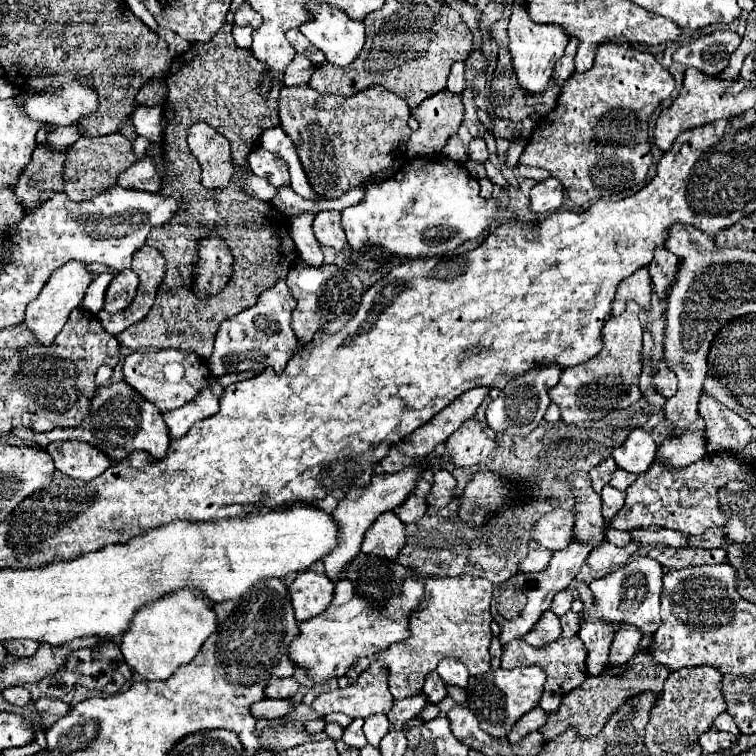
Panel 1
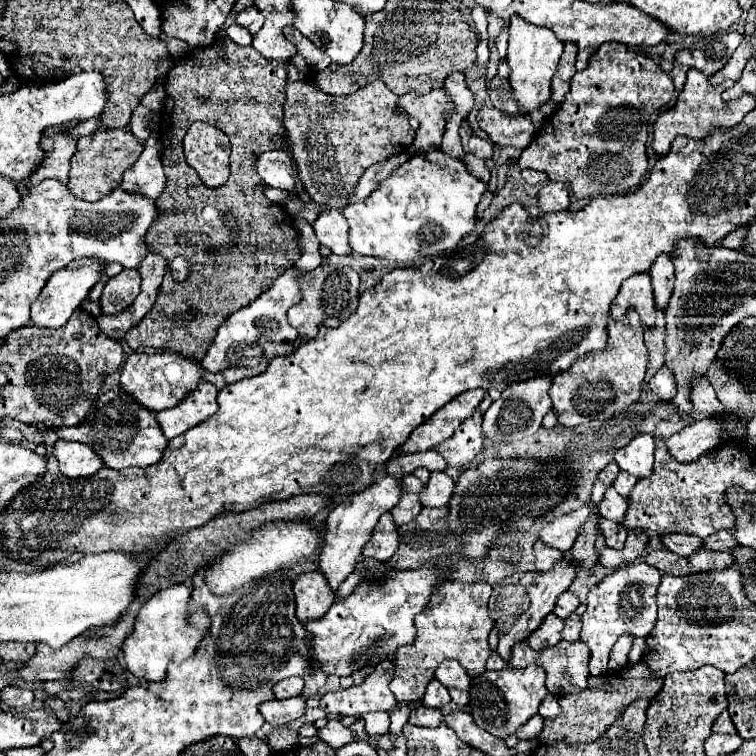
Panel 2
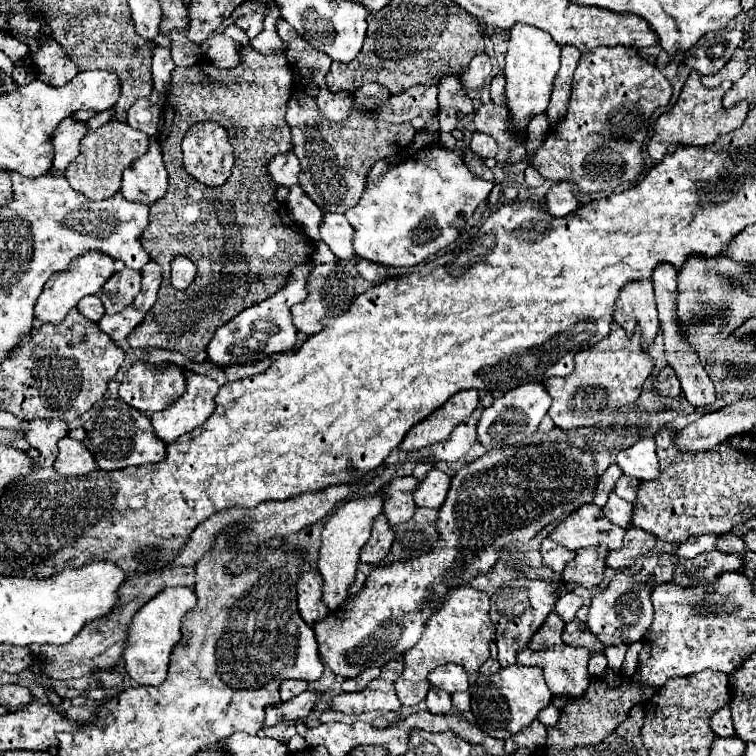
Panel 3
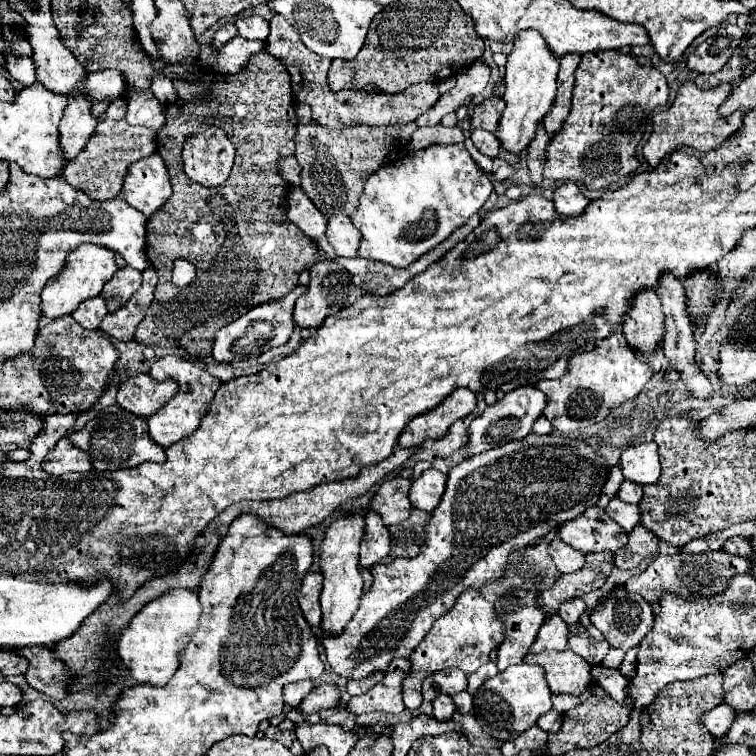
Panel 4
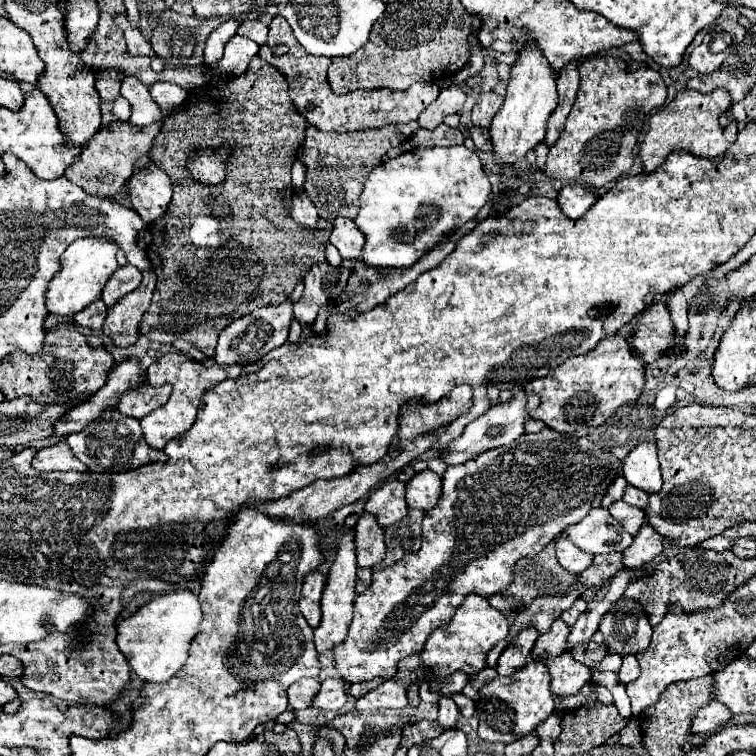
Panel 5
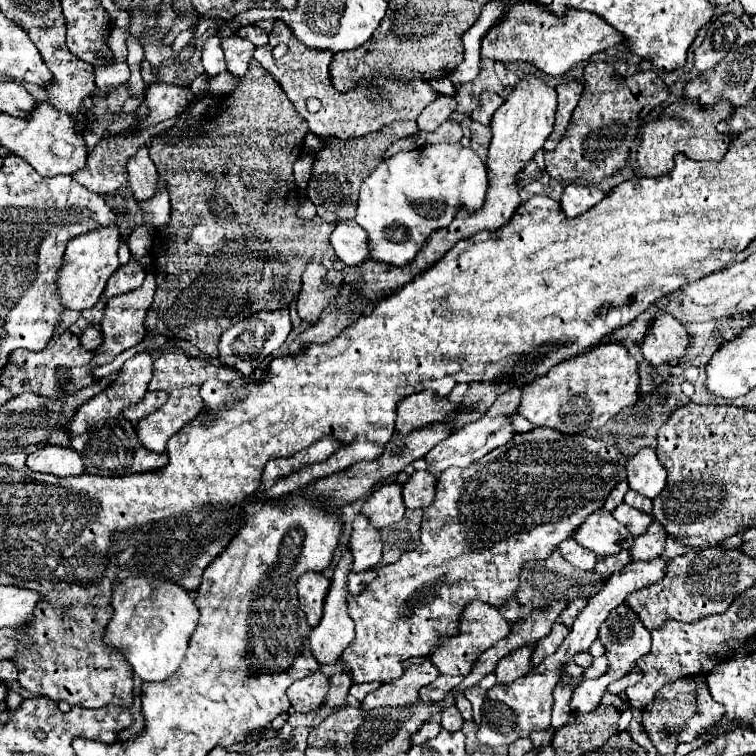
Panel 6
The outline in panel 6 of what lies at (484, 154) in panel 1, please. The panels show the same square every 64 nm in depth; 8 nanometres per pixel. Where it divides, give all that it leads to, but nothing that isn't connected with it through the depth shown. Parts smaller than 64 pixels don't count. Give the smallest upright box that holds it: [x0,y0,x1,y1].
[470,122,492,146]

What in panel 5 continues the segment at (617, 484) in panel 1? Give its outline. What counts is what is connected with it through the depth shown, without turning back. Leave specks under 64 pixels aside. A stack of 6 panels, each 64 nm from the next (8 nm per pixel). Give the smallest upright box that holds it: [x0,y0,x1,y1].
[622,486,648,510]

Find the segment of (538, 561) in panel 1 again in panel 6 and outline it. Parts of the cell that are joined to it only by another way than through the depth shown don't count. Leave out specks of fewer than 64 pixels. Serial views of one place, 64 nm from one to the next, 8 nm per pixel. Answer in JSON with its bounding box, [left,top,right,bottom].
[560,538,598,570]

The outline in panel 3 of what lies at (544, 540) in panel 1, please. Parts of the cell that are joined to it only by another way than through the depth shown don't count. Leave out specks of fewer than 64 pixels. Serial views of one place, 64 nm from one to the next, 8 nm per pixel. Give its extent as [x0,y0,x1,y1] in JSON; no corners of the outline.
[548,504,626,550]

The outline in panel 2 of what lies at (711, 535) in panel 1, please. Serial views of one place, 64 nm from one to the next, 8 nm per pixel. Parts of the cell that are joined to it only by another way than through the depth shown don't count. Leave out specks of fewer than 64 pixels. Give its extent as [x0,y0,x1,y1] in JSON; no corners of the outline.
[704,530,740,550]

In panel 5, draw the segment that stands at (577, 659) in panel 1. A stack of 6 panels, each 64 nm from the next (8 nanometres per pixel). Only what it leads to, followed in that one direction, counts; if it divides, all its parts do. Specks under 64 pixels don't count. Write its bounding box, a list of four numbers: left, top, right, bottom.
[544,652,592,696]

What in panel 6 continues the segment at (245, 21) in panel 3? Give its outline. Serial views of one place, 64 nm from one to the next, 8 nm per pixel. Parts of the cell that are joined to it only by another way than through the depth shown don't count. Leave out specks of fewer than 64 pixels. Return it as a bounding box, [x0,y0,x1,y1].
[236,26,268,46]

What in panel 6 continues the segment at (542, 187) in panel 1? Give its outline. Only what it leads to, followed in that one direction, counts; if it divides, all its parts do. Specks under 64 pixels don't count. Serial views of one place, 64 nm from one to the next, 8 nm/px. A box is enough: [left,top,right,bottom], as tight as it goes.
[560,182,606,218]

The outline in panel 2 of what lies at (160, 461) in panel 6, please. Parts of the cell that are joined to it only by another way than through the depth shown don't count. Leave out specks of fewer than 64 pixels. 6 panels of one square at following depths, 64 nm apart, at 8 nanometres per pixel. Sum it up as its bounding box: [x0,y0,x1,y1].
[60,390,168,470]

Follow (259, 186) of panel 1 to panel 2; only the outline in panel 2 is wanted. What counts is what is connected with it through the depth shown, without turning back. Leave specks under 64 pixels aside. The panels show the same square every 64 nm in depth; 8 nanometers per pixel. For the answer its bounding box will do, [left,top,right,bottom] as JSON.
[264,186,290,202]

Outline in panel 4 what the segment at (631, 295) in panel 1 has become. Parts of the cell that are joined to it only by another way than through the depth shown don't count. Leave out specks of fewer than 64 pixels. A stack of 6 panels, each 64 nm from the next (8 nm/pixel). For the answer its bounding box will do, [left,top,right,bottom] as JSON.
[622,290,664,356]

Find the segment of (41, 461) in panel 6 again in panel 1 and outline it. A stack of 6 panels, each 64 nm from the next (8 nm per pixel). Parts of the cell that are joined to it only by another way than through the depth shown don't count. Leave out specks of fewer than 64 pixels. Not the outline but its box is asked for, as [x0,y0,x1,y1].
[48,440,110,482]

